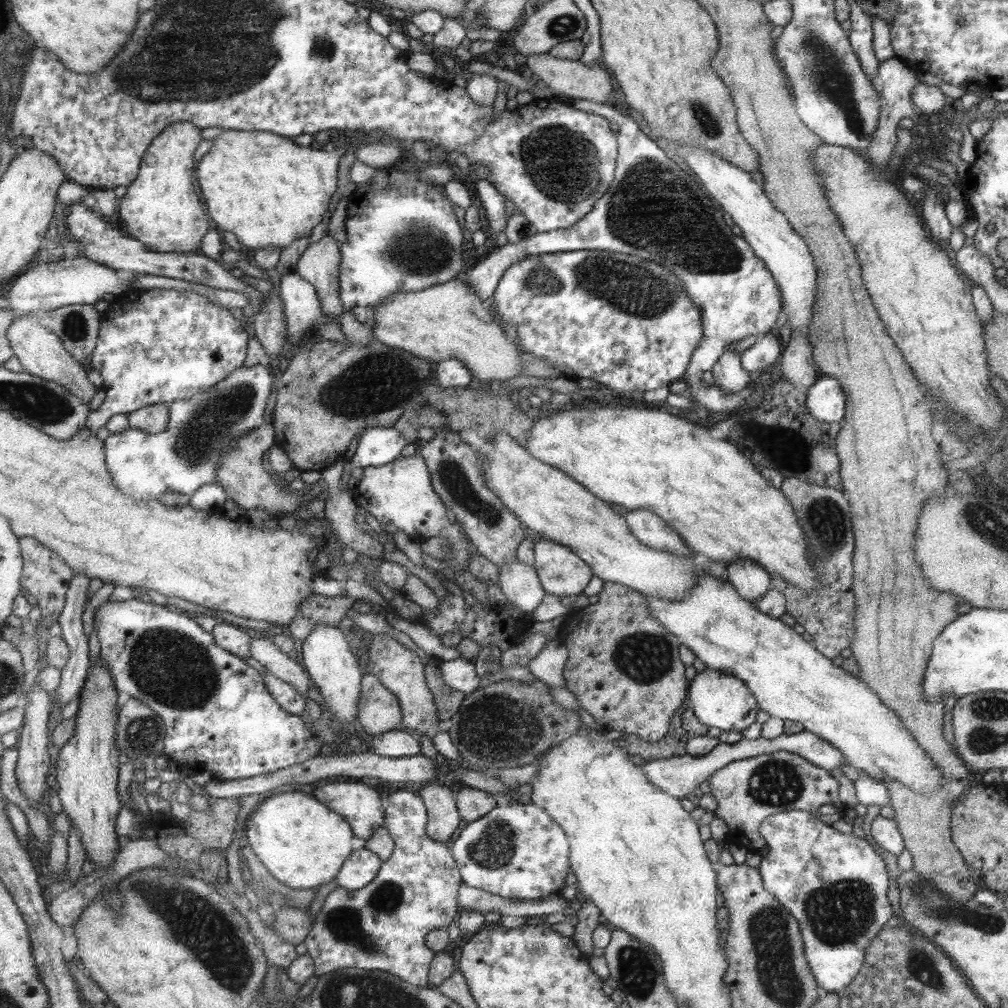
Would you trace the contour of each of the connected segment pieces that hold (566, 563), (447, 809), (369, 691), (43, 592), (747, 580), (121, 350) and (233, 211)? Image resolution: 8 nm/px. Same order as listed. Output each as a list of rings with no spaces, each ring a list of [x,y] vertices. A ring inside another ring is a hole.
[[[547,539],[534,543],[533,557],[542,589],[558,597],[582,594],[593,576],[590,567],[573,551]]]
[[[430,782],[421,784],[417,793],[421,795],[428,815],[426,818],[426,833],[435,841],[447,840],[449,834],[459,824],[459,816],[457,816],[457,810],[455,810],[455,794],[449,788],[445,788],[445,785],[441,786],[441,784],[431,784]]]
[[[369,673],[367,676],[362,676],[361,694],[359,694],[357,709],[357,719],[361,725],[357,730],[358,734],[377,736],[382,732],[400,728],[402,709],[399,706],[398,698],[391,694],[391,691],[387,690],[386,687],[383,688],[383,685],[381,686],[381,683],[377,682],[377,677],[369,676]]]
[[[19,537],[19,546],[24,557],[22,586],[38,601],[41,609],[41,626],[51,628],[53,623],[59,622],[61,618],[66,603],[66,592],[76,572],[57,552],[41,544],[36,538]]]
[[[745,559],[729,563],[726,568],[727,581],[743,599],[749,600],[751,605],[754,606],[769,590],[769,574],[763,567],[759,567],[759,563]]]
[[[129,290],[117,297],[111,310],[102,316],[98,345],[90,358],[91,368],[103,378],[106,399],[97,412],[91,412],[86,428],[94,432],[107,424],[115,414],[134,413],[144,406],[165,403],[190,397],[201,389],[212,387],[244,364],[249,336],[243,332],[239,320],[227,310],[215,306],[207,296],[193,290]]]
[[[224,130],[212,139],[211,149],[199,160],[196,184],[203,195],[203,202],[206,202],[207,214],[215,222],[219,233],[234,234],[243,247],[254,251],[270,246],[283,249],[291,242],[309,236],[311,228],[321,222],[323,212],[327,210],[335,192],[337,160],[337,152],[297,146],[287,138],[281,140],[279,135],[272,132]]]

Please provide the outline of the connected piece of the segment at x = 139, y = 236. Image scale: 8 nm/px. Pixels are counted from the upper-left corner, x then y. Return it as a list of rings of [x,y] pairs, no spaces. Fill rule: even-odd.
[[[188,122],[167,125],[150,143],[138,176],[126,186],[121,198],[118,216],[132,239],[138,240],[151,252],[191,253],[196,252],[203,232],[209,228],[203,214],[201,200],[191,184],[193,152],[202,141],[201,129]]]

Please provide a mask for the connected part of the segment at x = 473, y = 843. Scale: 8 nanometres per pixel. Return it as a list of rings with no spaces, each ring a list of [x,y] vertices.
[[[498,802],[487,814],[467,823],[449,845],[462,884],[501,898],[537,901],[563,886],[569,872],[566,833],[534,803]]]

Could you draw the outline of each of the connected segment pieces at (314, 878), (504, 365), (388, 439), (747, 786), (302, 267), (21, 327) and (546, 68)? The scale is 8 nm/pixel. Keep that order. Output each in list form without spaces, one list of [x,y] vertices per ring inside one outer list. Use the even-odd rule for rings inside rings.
[[[285,791],[262,798],[258,807],[248,815],[244,824],[245,831],[243,843],[250,847],[257,855],[258,861],[269,871],[283,886],[293,890],[309,890],[318,888],[321,884],[332,882],[338,876],[341,864],[350,856],[351,827],[342,815],[335,814],[318,799],[305,796],[301,791]]]
[[[451,279],[420,292],[395,293],[385,298],[374,312],[374,324],[370,326],[372,336],[387,346],[407,350],[409,354],[415,354],[417,358],[423,358],[432,364],[448,358],[457,358],[459,362],[466,363],[478,386],[489,386],[494,382],[501,384],[511,378],[521,379],[523,365],[520,358],[521,350],[517,350],[516,344],[505,336],[504,328],[499,326],[499,320],[485,310],[483,300],[479,299],[479,296],[467,285],[459,279]]]
[[[373,427],[361,432],[356,451],[349,460],[351,468],[386,465],[399,457],[401,448],[408,444],[392,428]]]
[[[777,750],[769,754],[763,753],[744,759],[732,760],[723,768],[709,774],[706,781],[709,786],[708,793],[716,802],[716,807],[712,812],[715,817],[721,818],[727,826],[727,841],[744,846],[746,849],[759,850],[766,846],[765,840],[760,834],[760,826],[761,822],[772,814],[788,810],[804,810],[830,824],[841,819],[841,812],[847,809],[837,798],[837,782],[831,776],[827,776],[825,770],[822,770],[821,767],[815,768],[813,763],[807,762],[807,759],[786,750]],[[823,804],[830,804],[836,812],[831,815],[821,815],[817,808]]]
[[[326,233],[321,239],[307,246],[298,258],[294,270],[314,287],[323,314],[337,319],[343,311],[338,285],[340,264],[341,251]]]
[[[17,314],[10,329],[7,329],[7,338],[10,339],[12,349],[26,372],[62,384],[69,392],[73,391],[73,394],[81,397],[90,406],[92,398],[99,392],[99,387],[89,382],[86,375],[88,368],[73,358],[64,346],[64,342],[61,342],[61,339],[48,327],[43,326],[36,316],[24,317]]]
[[[547,53],[528,55],[525,58],[525,66],[531,71],[534,80],[540,80],[549,87],[555,95],[567,96],[572,98],[581,98],[581,100],[594,103],[605,103],[611,94],[611,80],[607,72],[603,72],[597,65],[585,66],[580,61],[569,61],[554,58]]]

